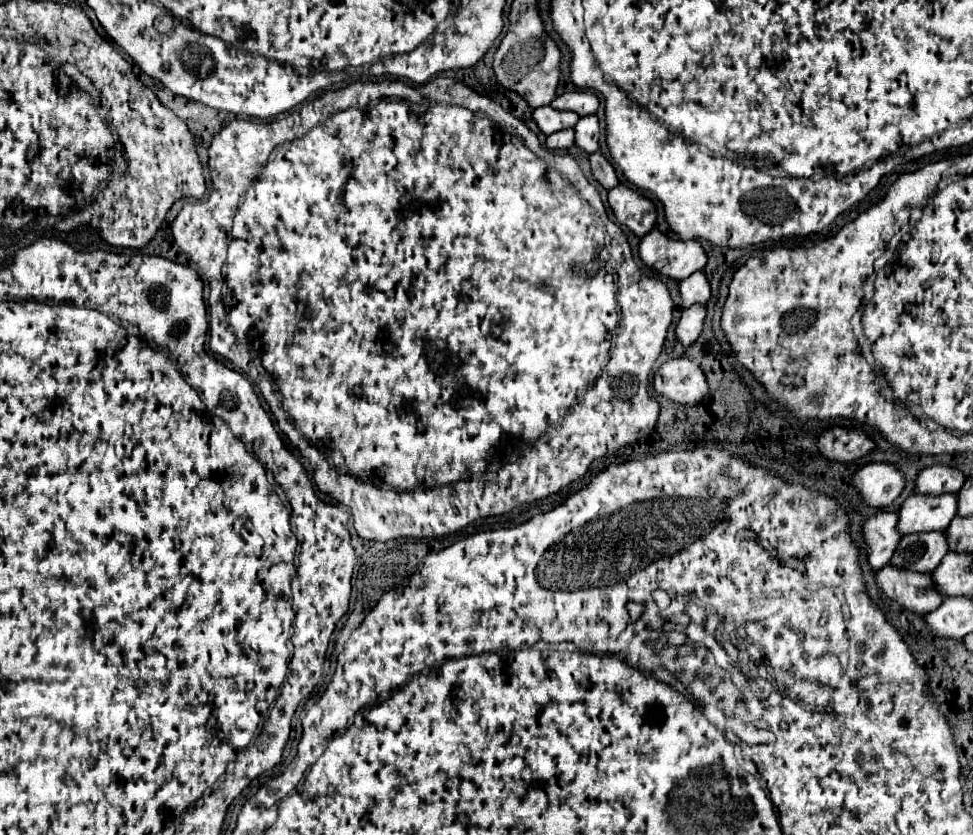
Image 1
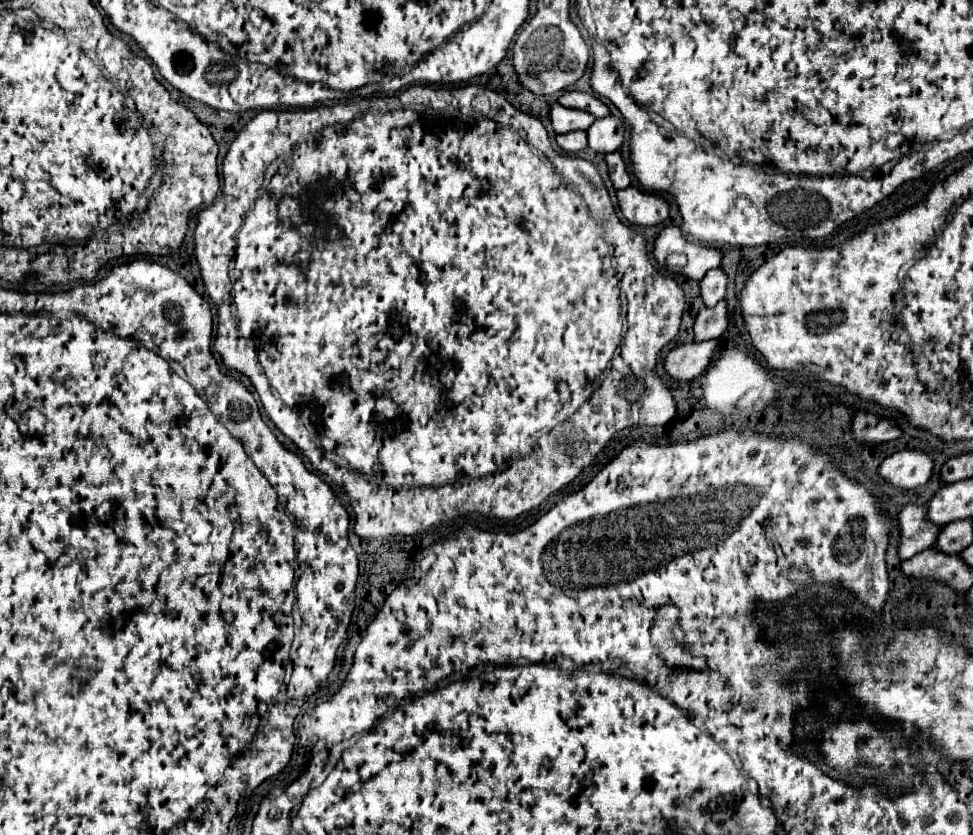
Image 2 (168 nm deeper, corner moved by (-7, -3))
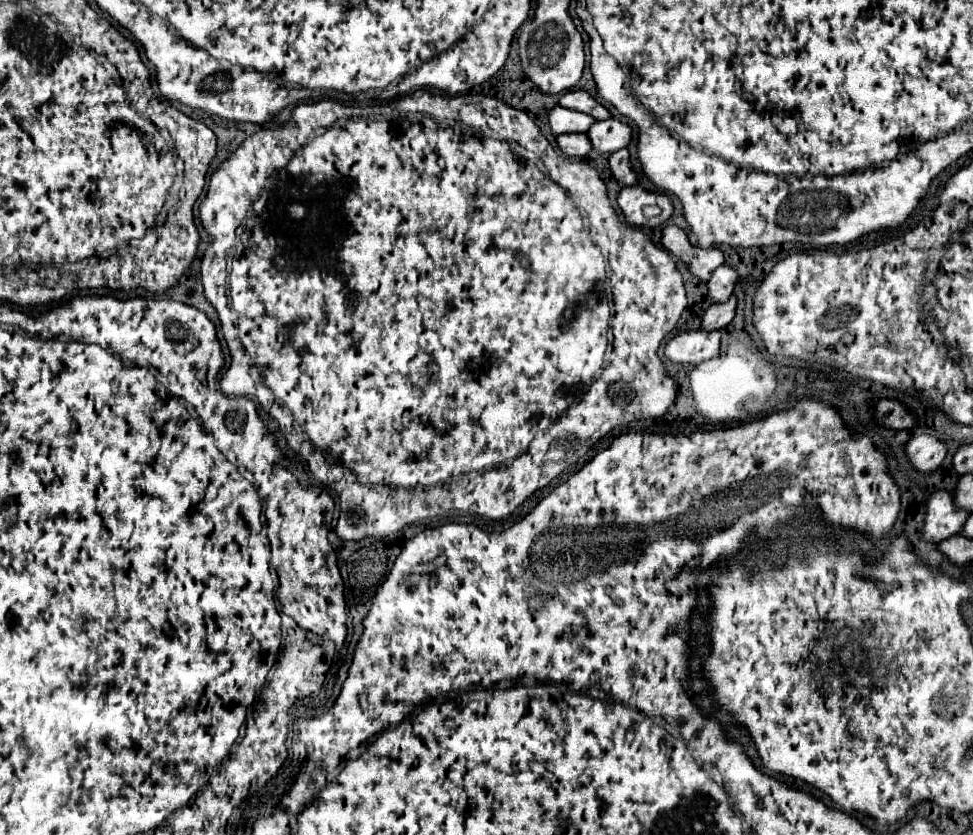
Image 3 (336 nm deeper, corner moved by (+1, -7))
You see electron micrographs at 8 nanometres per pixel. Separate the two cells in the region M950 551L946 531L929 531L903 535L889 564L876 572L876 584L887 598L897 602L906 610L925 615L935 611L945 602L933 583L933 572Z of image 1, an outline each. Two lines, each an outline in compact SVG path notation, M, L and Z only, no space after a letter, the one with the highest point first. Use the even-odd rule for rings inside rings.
M946 531L903 535L889 564L910 571L933 573L950 551Z
M887 564L875 575L875 583L883 594L906 610L925 615L945 602L945 596L934 586L931 572L921 573Z

